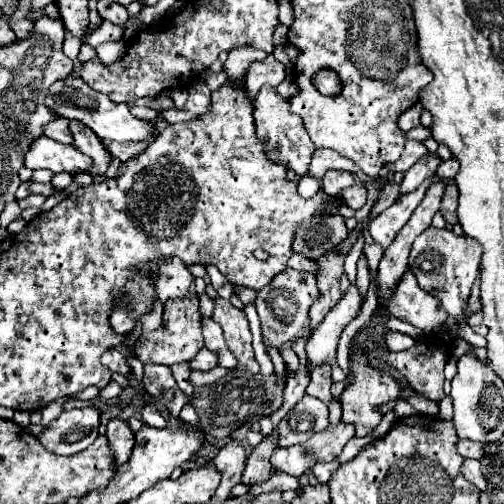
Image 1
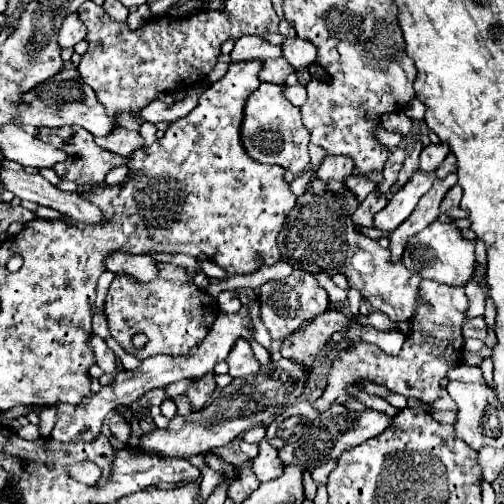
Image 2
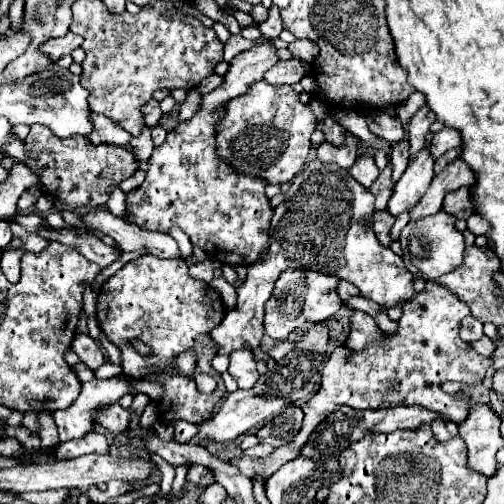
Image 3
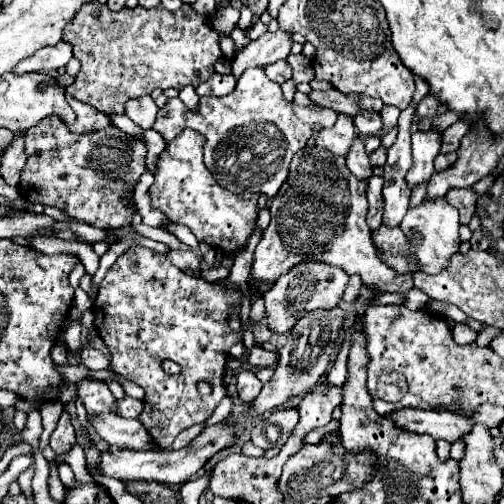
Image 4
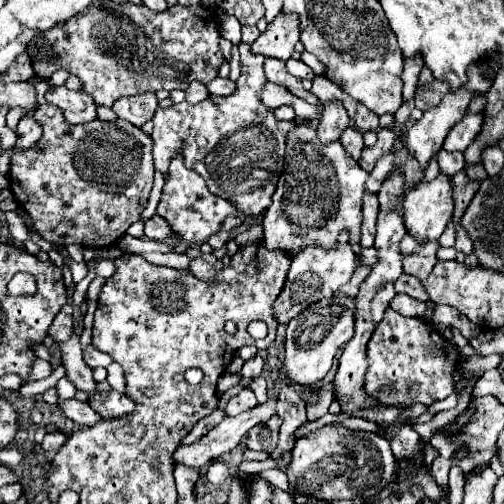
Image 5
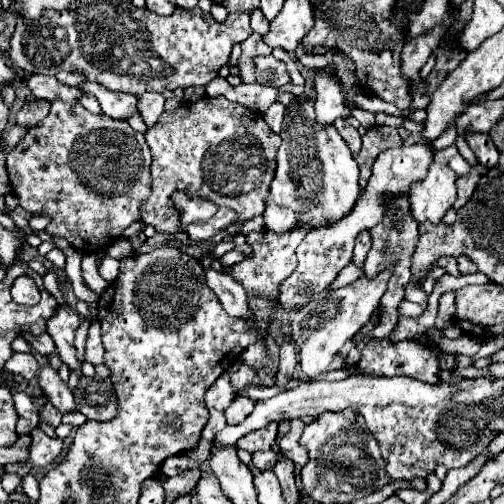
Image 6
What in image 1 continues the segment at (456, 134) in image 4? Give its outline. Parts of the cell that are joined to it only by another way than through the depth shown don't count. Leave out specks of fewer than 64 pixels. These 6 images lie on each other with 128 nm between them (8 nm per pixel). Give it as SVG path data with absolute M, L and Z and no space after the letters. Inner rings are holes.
M428 154L424 160L418 160L410 170L404 172L404 178L400 182L400 194L414 192L428 176L434 176L438 164L440 164L440 158L436 154Z

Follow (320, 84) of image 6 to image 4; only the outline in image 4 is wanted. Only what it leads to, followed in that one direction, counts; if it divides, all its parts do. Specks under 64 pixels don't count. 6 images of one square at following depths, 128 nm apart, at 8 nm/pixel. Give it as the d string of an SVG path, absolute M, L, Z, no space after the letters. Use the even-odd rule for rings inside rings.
M340 114L336 120L336 126L324 128L316 134L316 146L332 152L334 156L346 156L354 138L356 138L356 128L352 118L346 114Z

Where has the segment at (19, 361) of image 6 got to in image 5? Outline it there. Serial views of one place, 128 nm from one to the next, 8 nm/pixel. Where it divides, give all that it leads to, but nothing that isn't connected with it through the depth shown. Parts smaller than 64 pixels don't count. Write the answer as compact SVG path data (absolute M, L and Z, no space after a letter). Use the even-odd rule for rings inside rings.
M36 358L34 366L32 366L32 380L40 380L40 378L46 378L50 374L52 374L52 364L42 360L42 358Z

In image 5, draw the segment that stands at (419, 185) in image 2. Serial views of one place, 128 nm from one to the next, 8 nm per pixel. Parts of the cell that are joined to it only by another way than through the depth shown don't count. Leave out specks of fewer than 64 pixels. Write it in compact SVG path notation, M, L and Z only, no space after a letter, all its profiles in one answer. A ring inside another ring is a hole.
M448 92L438 108L424 112L424 116L408 130L408 152L420 164L422 170L442 148L448 130L464 118L464 112L472 98L474 96L468 96L468 92Z

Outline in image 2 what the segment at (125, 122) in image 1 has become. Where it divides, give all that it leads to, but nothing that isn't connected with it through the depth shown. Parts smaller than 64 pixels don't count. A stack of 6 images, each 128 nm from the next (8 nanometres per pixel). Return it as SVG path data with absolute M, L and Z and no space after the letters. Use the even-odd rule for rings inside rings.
M62 68L52 80L46 80L40 84L40 88L34 88L24 96L24 102L30 104L26 112L20 112L20 124L32 124L32 126L48 126L48 128L62 128L62 126L82 126L94 136L108 136L114 128L120 126L120 112L110 116L106 108L98 102L96 92L88 88L78 78L76 68Z

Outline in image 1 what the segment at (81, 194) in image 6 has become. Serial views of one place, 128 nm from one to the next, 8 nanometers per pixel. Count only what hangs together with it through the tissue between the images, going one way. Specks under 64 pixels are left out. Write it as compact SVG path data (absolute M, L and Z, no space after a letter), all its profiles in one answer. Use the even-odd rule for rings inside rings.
M70 120L70 132L74 136L74 146L80 148L80 152L84 152L86 156L90 156L94 160L92 172L88 172L88 174L92 174L92 176L106 174L106 168L108 168L112 156L104 148L102 140L86 124L80 124L78 120Z

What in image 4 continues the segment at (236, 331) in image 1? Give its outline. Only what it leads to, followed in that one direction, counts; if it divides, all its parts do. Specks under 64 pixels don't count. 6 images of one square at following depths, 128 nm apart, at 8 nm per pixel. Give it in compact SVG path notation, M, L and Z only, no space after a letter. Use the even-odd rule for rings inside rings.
M238 368L236 370L236 390L242 402L254 400L262 388L262 382L256 378L256 374L250 368Z

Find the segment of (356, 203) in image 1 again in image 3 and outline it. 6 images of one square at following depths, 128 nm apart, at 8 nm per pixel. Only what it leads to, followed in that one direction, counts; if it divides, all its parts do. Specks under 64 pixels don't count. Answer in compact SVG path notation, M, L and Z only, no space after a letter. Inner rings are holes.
M360 156L358 160L356 160L356 164L348 170L350 172L350 176L358 182L358 184L362 184L364 188L370 188L372 186L372 182L378 178L378 168L376 168L376 164L374 164L374 158L372 156Z

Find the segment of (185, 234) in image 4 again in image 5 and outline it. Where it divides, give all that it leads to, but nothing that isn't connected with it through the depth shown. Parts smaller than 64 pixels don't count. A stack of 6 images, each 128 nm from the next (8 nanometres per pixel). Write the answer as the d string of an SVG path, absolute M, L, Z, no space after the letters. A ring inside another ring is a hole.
M152 216L150 220L146 220L146 228L144 228L144 234L150 238L150 240L166 240L166 242L176 242L180 240L180 234L176 234L172 230L172 226L162 218L162 216Z

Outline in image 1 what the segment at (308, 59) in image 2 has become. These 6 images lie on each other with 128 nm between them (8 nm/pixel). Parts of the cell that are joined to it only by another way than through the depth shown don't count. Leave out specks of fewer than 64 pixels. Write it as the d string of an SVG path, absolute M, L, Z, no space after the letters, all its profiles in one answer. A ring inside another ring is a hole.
M276 46L274 52L272 52L272 56L278 62L282 62L284 66L292 66L294 60L296 60L296 56L298 56L298 52L294 48L290 48L290 46Z

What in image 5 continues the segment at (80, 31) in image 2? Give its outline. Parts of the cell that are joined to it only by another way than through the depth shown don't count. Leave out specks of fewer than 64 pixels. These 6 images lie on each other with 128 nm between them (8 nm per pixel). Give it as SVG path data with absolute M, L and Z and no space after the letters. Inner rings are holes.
M20 56L20 60L16 60L16 68L8 68L8 72L4 74L4 80L22 82L22 80L30 80L34 74L36 72L30 56Z

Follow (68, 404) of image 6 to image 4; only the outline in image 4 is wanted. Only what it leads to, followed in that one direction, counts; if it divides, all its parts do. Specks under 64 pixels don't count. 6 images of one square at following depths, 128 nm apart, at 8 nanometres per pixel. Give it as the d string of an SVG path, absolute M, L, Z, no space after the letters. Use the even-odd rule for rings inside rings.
M94 416L90 418L90 424L110 446L142 452L158 450L152 442L150 432L144 428L144 424L140 424L140 420L128 420L122 416Z

